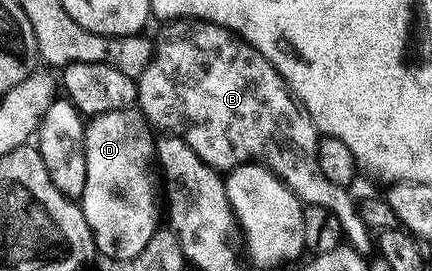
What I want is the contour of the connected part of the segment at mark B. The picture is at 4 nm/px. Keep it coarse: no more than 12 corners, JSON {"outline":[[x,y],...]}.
{"outline":[[218,24],[165,25],[137,107],[219,170],[265,164],[372,232],[286,79]]}

